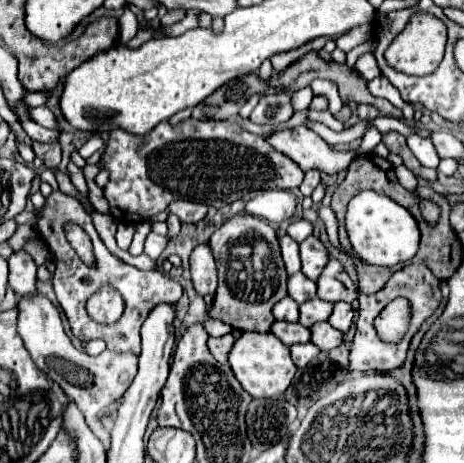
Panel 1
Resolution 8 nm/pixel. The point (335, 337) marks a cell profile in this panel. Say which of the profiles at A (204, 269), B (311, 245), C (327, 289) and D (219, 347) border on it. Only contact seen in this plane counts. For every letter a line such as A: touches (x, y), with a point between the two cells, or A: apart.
A: apart
B: apart
C: apart
D: apart

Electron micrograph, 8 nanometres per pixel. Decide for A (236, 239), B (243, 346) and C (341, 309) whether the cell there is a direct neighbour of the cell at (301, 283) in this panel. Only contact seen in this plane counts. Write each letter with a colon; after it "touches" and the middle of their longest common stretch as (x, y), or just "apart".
A: touches (286, 285)
B: apart
C: apart

